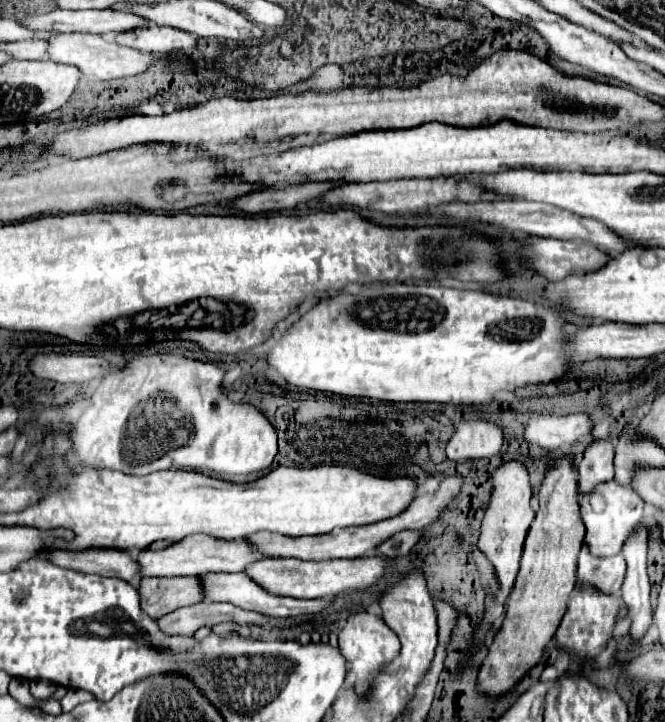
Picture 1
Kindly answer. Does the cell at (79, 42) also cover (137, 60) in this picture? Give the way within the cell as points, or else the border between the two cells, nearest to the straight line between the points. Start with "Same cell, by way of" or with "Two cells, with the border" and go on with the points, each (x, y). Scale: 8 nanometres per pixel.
Same cell, by way of (104, 64)

